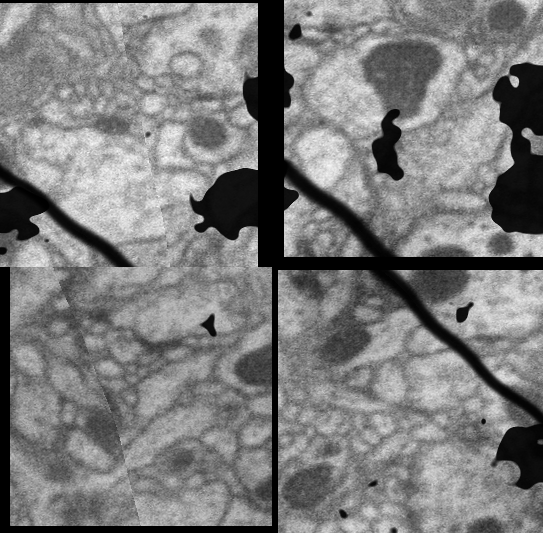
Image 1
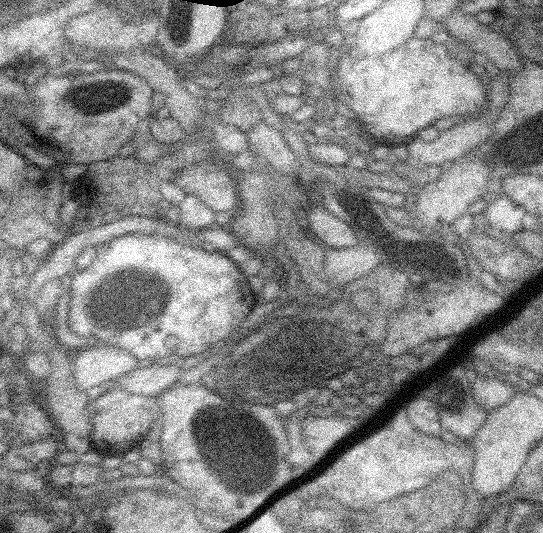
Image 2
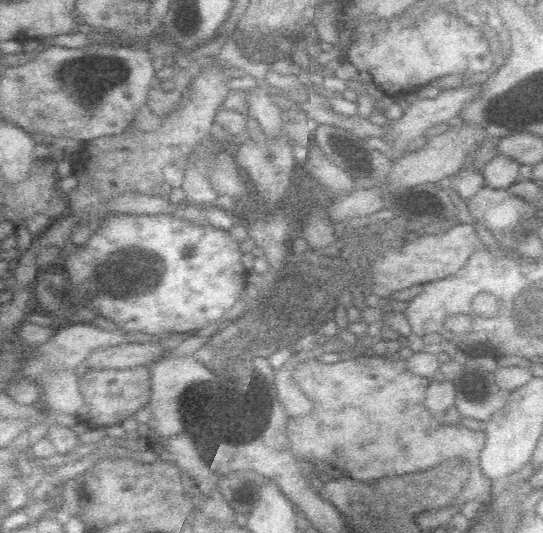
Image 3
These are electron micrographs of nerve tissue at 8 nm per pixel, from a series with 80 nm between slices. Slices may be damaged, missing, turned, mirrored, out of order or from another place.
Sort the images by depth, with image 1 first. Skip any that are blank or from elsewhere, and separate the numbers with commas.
1, 3, 2

